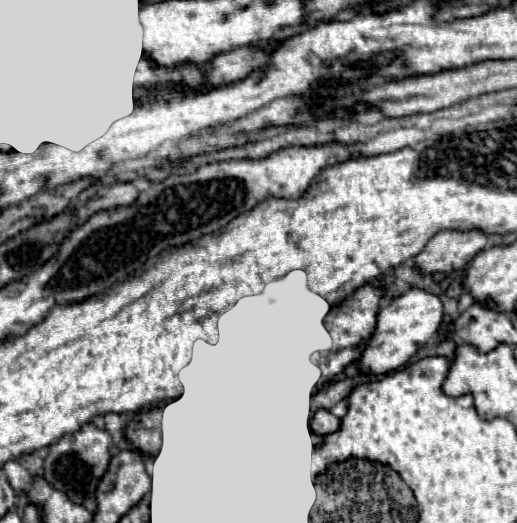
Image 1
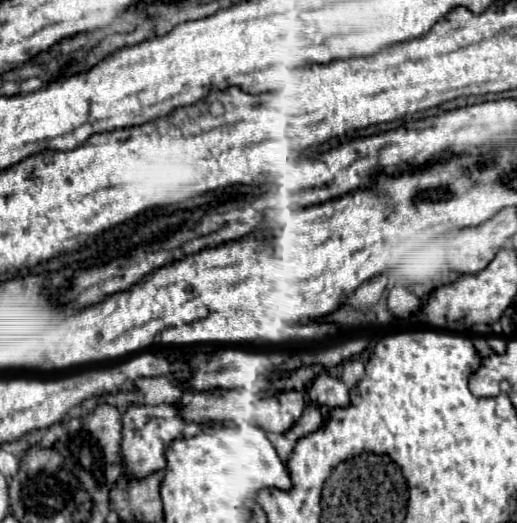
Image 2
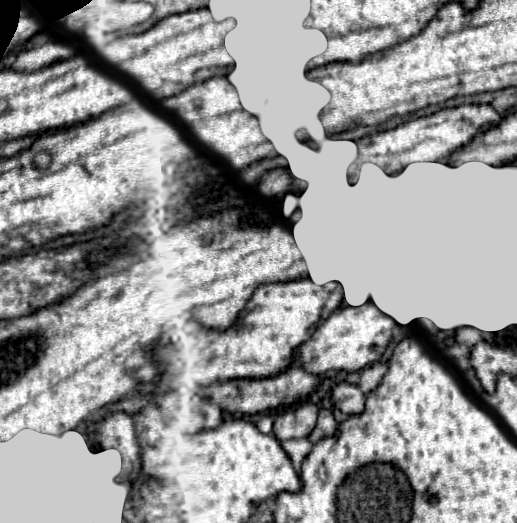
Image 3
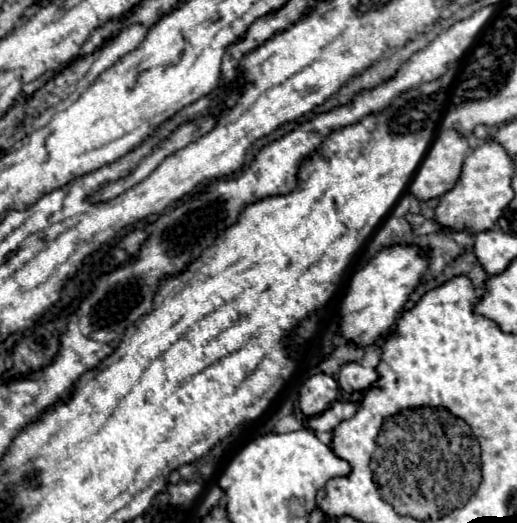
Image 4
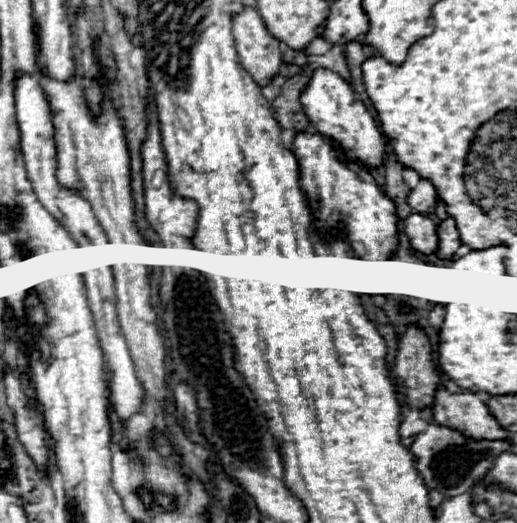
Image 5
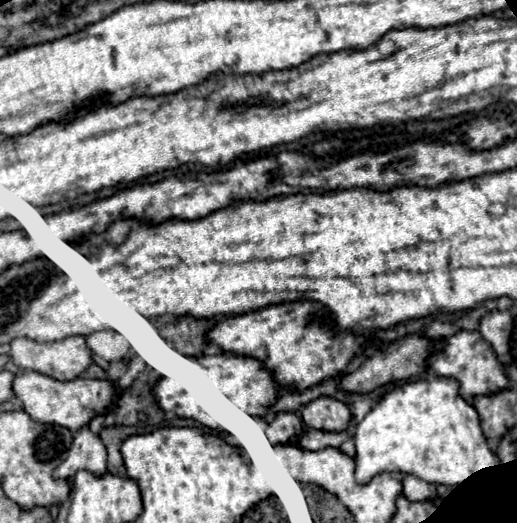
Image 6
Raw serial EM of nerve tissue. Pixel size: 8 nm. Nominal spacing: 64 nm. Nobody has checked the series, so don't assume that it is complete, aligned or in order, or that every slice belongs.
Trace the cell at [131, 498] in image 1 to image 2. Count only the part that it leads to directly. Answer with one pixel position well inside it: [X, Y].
[146, 429]

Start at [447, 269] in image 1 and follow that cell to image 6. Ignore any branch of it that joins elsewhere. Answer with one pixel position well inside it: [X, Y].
[63, 360]

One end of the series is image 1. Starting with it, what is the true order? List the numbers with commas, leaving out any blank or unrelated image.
1, 5, 4, 6, 2, 3

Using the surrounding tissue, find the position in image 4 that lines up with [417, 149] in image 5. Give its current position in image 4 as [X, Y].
[398, 357]

